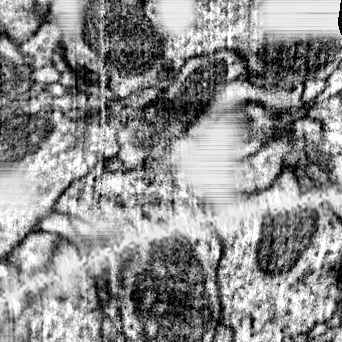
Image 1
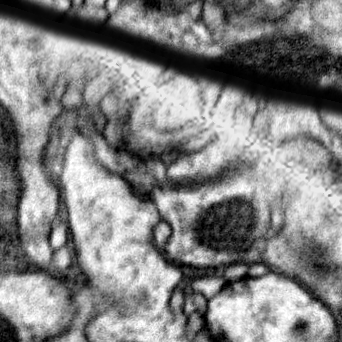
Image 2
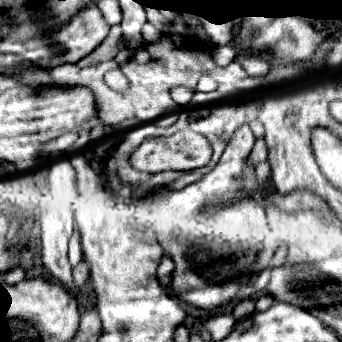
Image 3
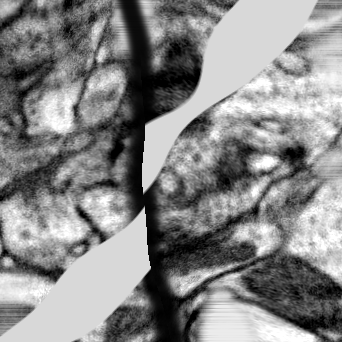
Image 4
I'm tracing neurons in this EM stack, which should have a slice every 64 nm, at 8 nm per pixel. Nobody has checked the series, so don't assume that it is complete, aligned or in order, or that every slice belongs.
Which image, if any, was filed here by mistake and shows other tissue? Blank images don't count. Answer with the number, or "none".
1

